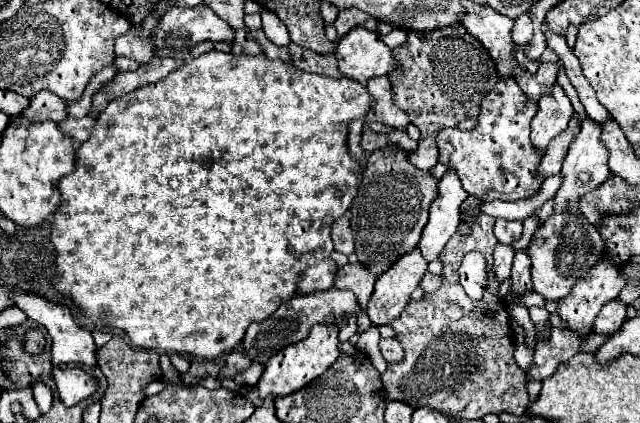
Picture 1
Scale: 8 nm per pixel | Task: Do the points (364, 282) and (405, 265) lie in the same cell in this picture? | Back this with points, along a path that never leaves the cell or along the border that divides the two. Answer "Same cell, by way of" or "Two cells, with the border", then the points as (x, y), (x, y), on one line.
Two cells, with the border (365, 310), (368, 300), (370, 299), (370, 296), (372, 296), (372, 292), (374, 291), (377, 275)

